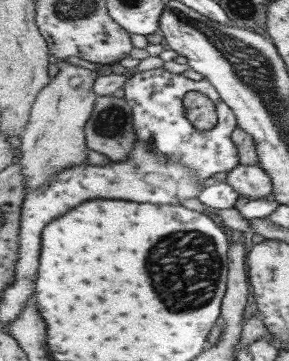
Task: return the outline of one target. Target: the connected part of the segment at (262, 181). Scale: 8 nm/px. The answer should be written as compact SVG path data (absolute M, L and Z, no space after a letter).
M239 164L227 172L225 180L216 181L215 178L206 178L202 186L209 187L215 182L225 182L237 193L239 198L261 199L272 192L270 177L253 164L252 166Z

